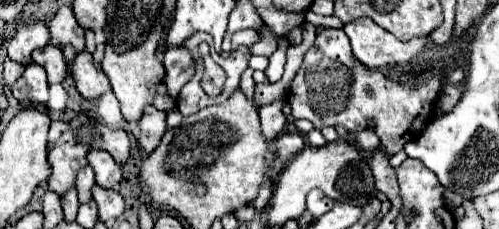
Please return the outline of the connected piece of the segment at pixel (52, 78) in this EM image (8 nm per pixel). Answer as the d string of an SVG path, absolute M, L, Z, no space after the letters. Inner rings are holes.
M45 45L43 49L33 51L33 61L41 65L47 71L49 83L61 83L67 75L67 61L63 57L63 51L57 49L57 45Z

